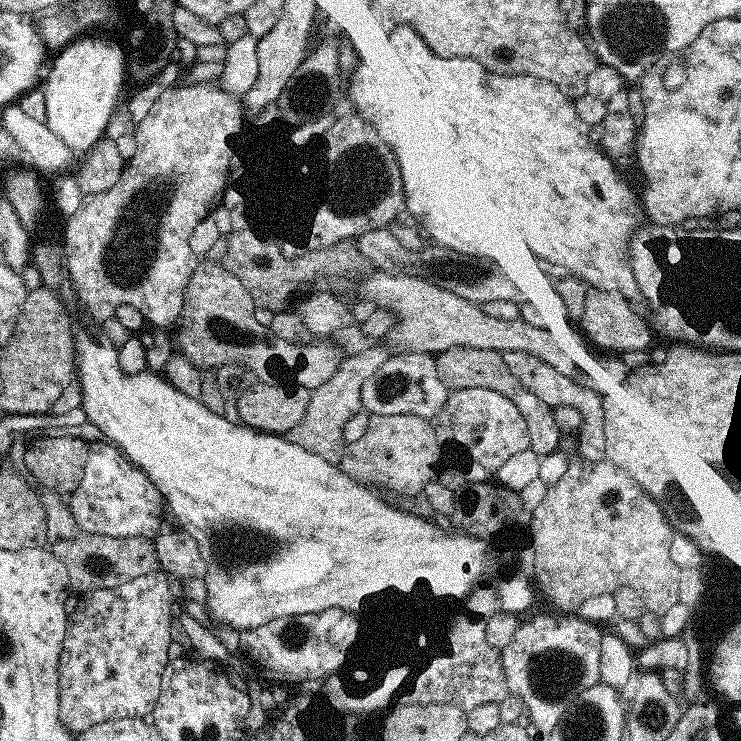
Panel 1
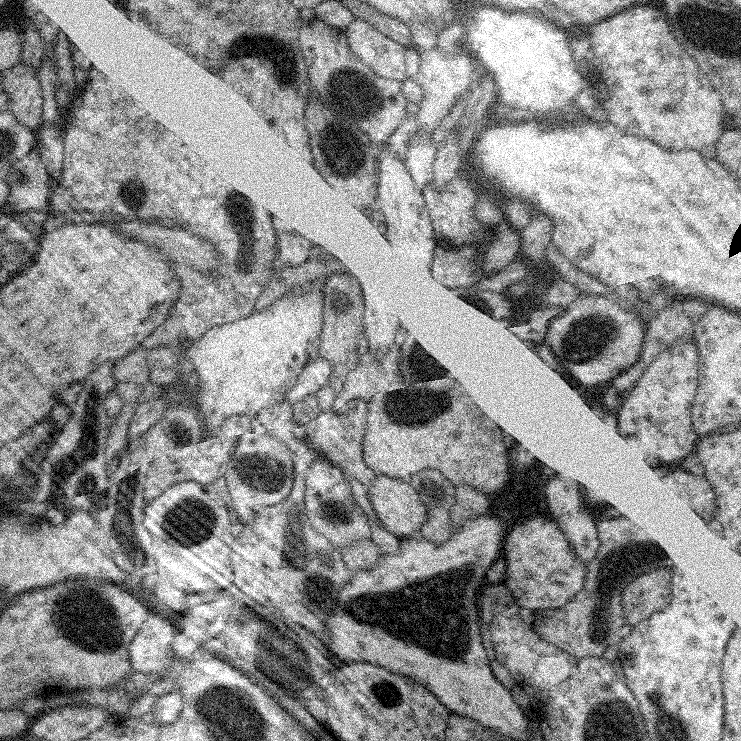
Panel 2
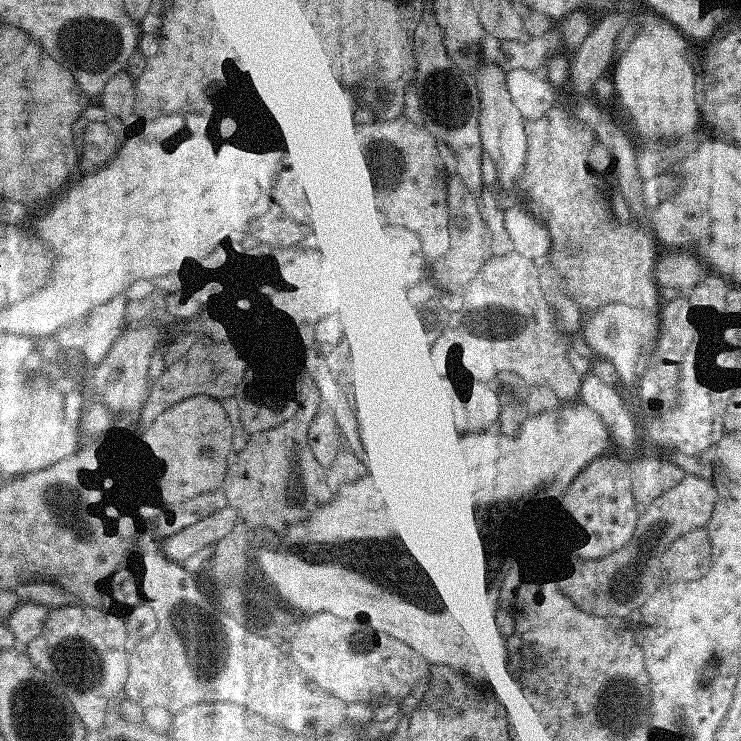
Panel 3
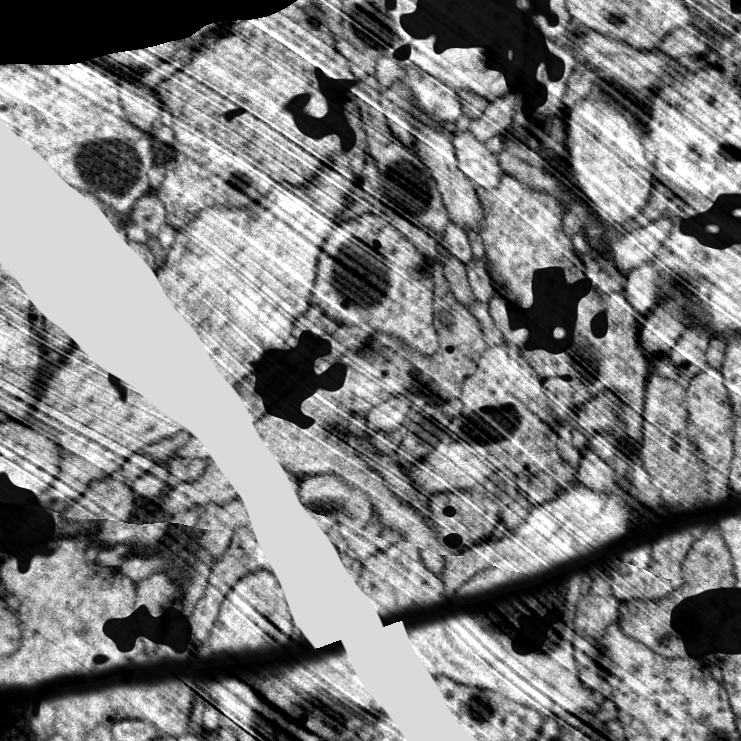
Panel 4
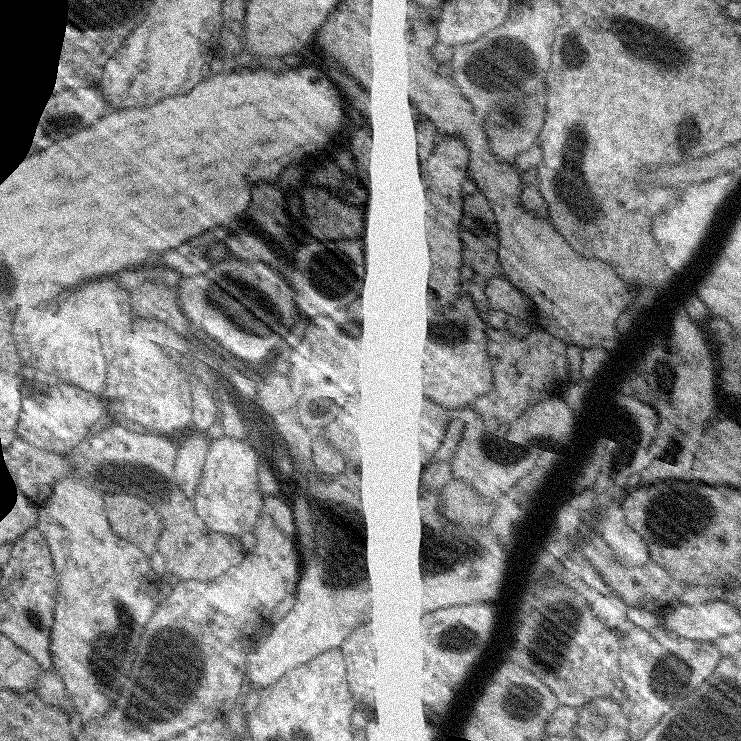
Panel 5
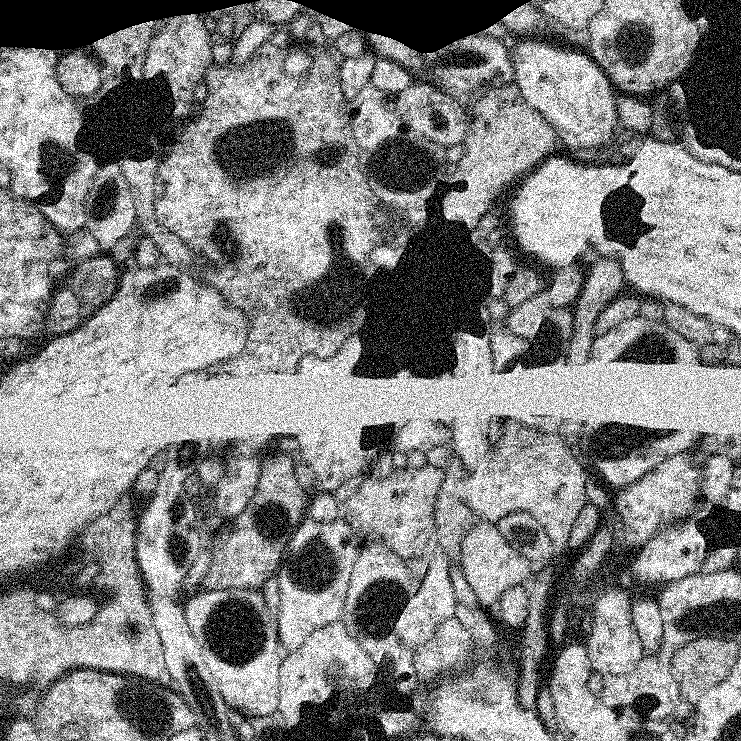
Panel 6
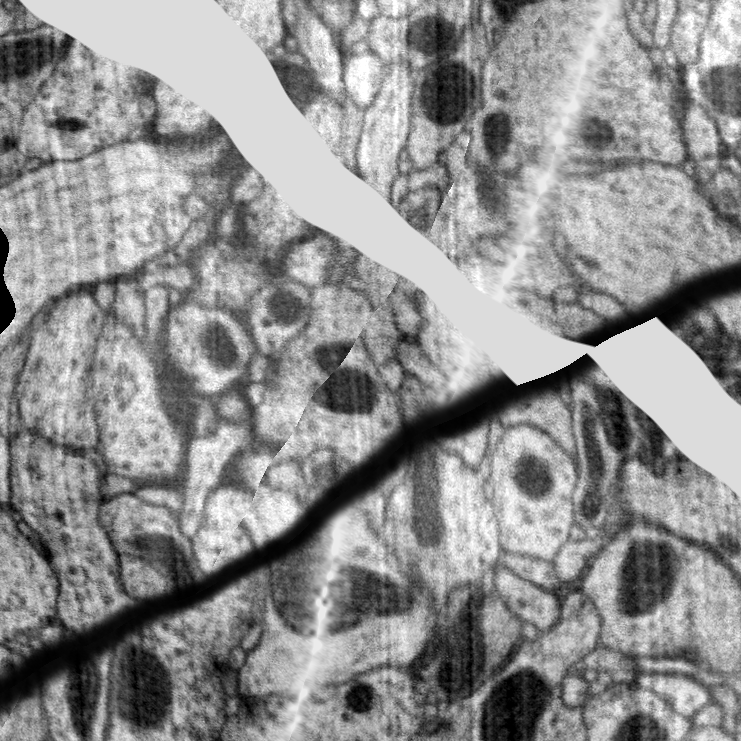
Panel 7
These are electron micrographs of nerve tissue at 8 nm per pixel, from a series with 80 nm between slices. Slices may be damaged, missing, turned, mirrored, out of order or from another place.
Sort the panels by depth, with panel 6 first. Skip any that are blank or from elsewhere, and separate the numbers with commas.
6, 5, 2, 7, 3, 4, 1

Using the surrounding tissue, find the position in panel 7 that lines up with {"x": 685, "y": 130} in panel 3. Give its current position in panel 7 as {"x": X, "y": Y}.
{"x": 161, "y": 140}

